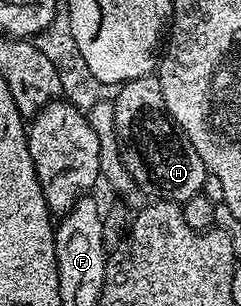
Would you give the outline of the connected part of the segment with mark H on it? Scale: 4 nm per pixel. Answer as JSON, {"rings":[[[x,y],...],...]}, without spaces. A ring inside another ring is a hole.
{"rings":[[[149,74],[130,79],[122,84],[113,102],[118,147],[130,182],[148,191],[156,200],[180,205],[200,194],[208,175],[207,167],[169,113],[158,78]]]}

